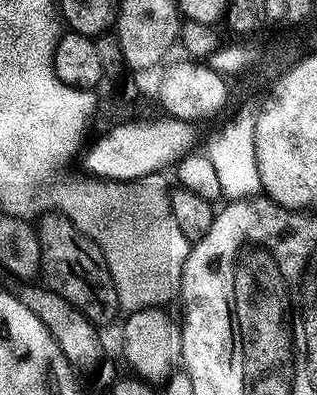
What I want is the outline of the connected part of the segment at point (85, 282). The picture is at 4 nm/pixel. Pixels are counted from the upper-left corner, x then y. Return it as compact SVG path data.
M46 213L36 223L38 241L40 243L40 279L45 286L54 291L64 301L68 301L80 313L84 313L95 325L111 322L120 308L112 277L106 268L106 262L97 243L93 243L87 235L82 235L72 221L61 213Z

